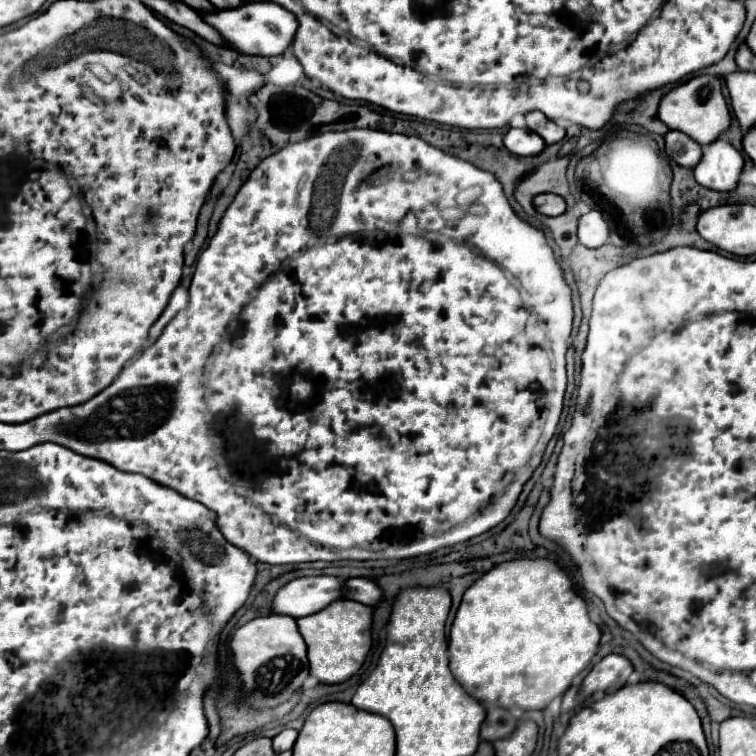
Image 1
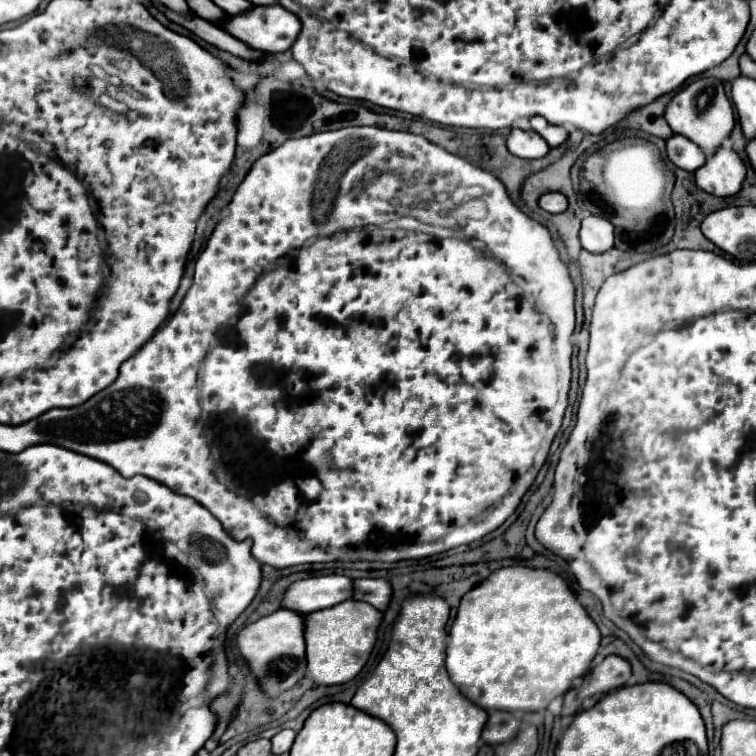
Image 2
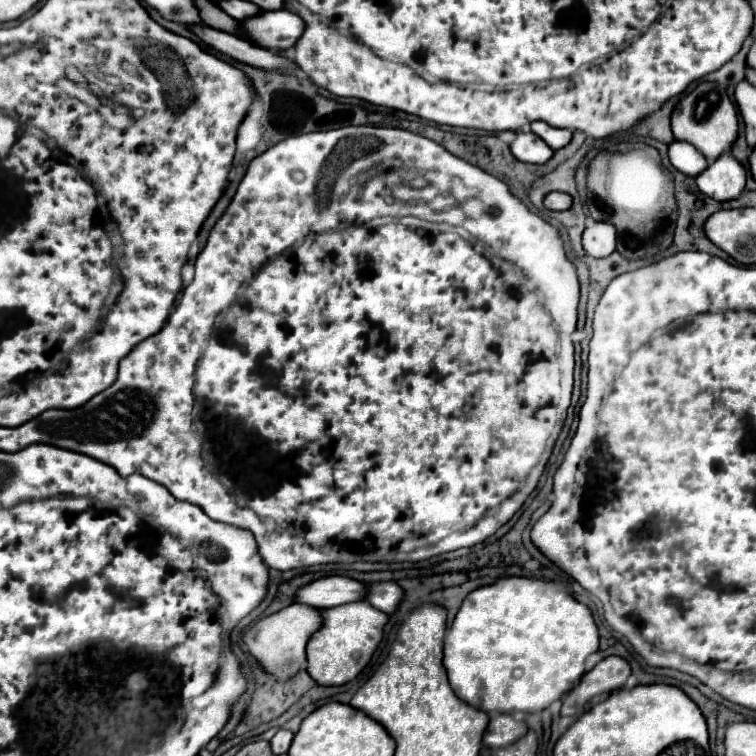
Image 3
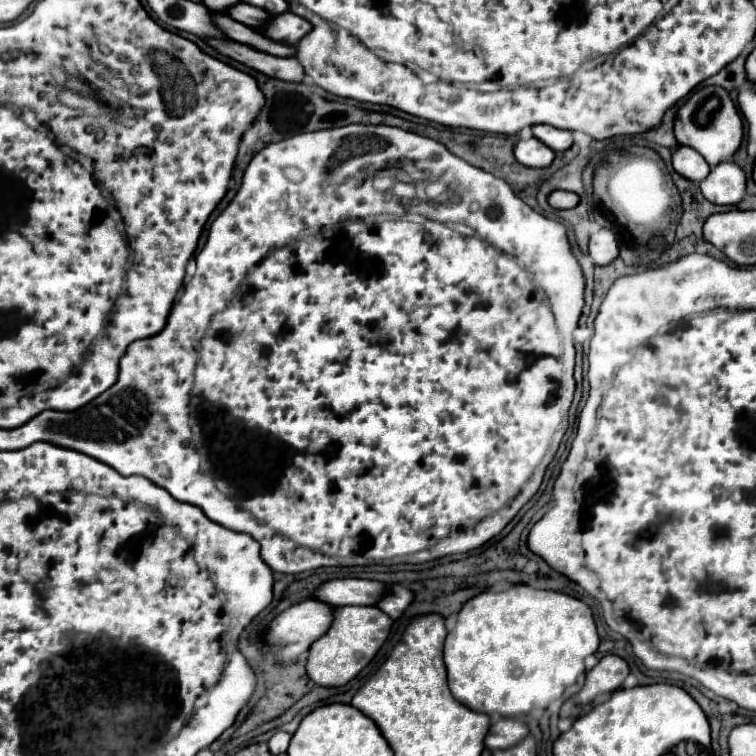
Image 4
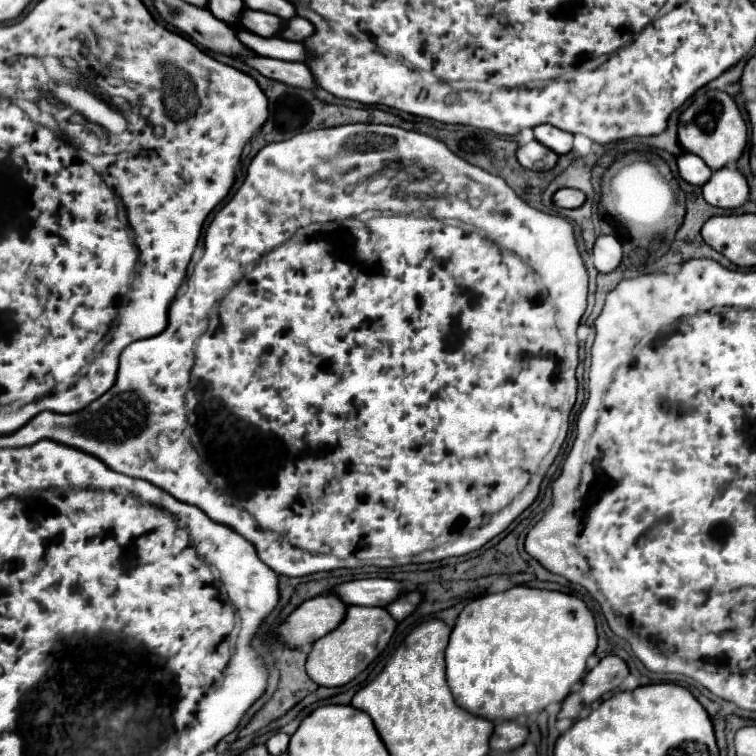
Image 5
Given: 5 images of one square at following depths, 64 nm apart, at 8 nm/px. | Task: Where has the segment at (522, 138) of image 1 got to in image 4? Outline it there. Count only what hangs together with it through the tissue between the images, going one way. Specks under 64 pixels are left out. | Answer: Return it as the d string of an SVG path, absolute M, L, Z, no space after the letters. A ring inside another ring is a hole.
M534 136L528 140L518 140L514 144L514 156L520 164L532 168L546 168L554 160L554 150L536 140Z

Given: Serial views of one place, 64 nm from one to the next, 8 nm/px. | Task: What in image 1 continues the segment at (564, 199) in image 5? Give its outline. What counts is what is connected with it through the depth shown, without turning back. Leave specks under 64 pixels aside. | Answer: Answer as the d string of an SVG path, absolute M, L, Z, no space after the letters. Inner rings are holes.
M538 194L532 204L544 216L560 216L566 210L566 202L556 194Z

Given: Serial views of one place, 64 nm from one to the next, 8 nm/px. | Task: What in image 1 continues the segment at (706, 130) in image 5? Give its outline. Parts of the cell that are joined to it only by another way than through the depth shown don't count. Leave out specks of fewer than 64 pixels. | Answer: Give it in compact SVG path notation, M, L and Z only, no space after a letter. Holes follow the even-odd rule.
M700 74L690 78L684 84L672 88L658 106L658 118L672 130L680 130L694 138L698 144L710 144L716 136L720 136L730 126L730 114L726 108L726 100L722 96L722 86L716 76Z

